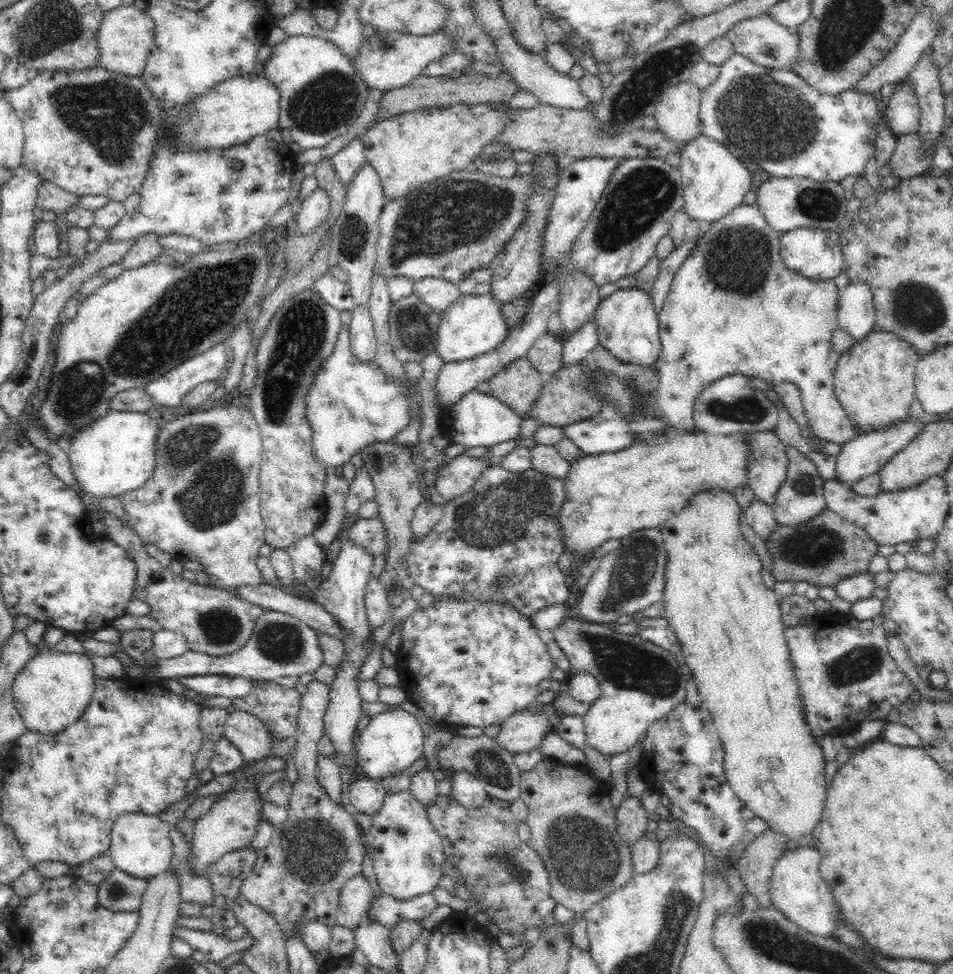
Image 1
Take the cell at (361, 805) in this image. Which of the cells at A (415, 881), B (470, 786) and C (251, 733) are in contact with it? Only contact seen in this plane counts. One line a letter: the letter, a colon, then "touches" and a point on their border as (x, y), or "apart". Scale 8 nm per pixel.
A: touches (381, 805)
B: apart
C: apart

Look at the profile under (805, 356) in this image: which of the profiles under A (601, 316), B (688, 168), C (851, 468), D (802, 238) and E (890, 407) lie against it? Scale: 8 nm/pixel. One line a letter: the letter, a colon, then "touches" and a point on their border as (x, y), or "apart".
A: touches (659, 339)
B: touches (727, 214)
C: touches (851, 439)
D: touches (795, 271)
E: touches (840, 401)

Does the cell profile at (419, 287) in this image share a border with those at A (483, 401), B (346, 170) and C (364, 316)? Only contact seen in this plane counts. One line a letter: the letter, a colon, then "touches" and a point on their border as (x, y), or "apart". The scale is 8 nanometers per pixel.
A: apart
B: apart
C: apart

